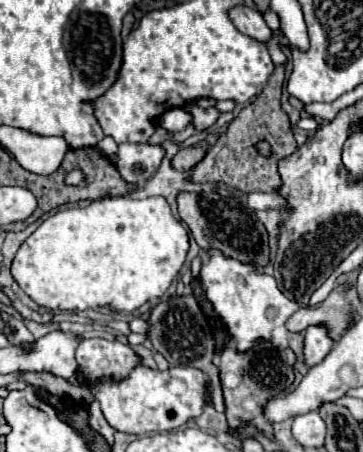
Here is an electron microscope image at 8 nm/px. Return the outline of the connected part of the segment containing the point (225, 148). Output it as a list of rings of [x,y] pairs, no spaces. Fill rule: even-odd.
[[[287,64],[275,66],[273,74],[269,76],[267,86],[261,90],[257,100],[239,112],[239,116],[229,124],[229,130],[217,140],[215,146],[211,146],[203,162],[199,162],[195,170],[191,170],[191,176],[195,182],[209,182],[209,180],[215,184],[223,182],[247,194],[249,192],[273,192],[279,188],[277,160],[297,150],[297,144],[295,144],[295,138],[289,126],[289,116],[281,110],[281,104],[279,104],[283,78],[285,78],[285,66]],[[259,140],[267,140],[271,144],[269,156],[263,156],[257,152],[255,144]]]

